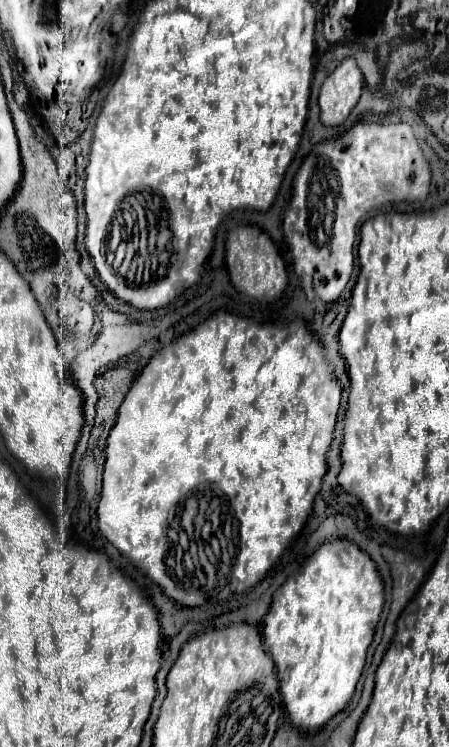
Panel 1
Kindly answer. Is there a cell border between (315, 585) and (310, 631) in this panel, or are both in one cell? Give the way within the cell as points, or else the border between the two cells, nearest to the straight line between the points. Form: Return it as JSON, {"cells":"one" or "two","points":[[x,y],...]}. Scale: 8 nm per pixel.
{"cells":"one","points":[[317,608]]}

